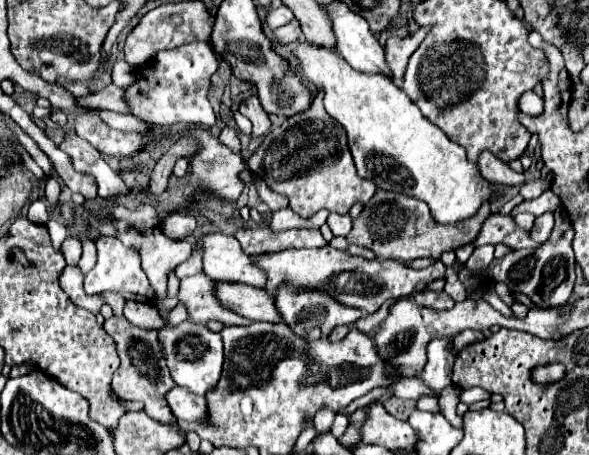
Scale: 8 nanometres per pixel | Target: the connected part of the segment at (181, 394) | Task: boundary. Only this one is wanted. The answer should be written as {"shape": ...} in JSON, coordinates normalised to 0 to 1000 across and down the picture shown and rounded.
{"shape":[[[295,851],[292,859],[285,859],[282,881],[285,881],[292,908],[309,925],[346,930],[357,921],[350,877],[340,868],[326,868],[323,859],[312,859],[309,851]]]}

